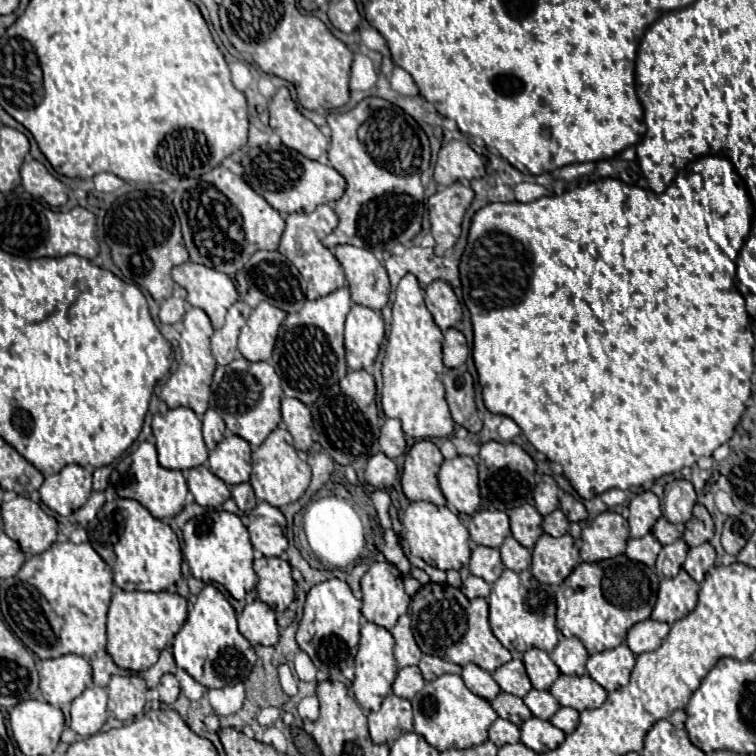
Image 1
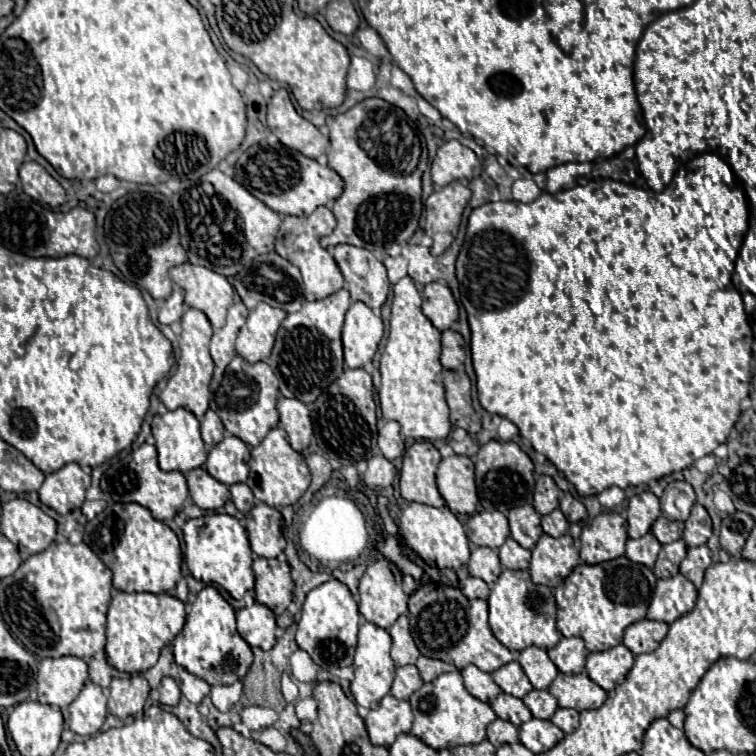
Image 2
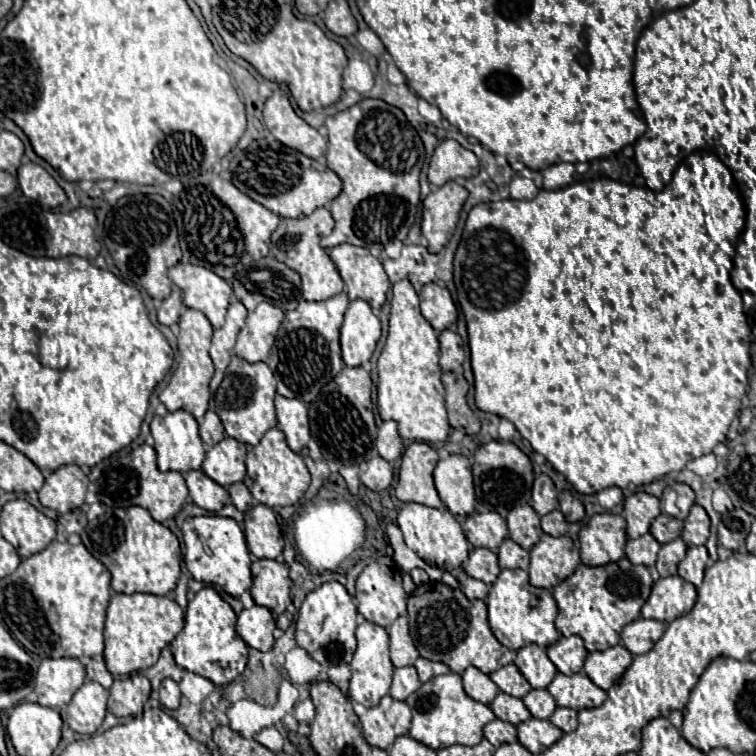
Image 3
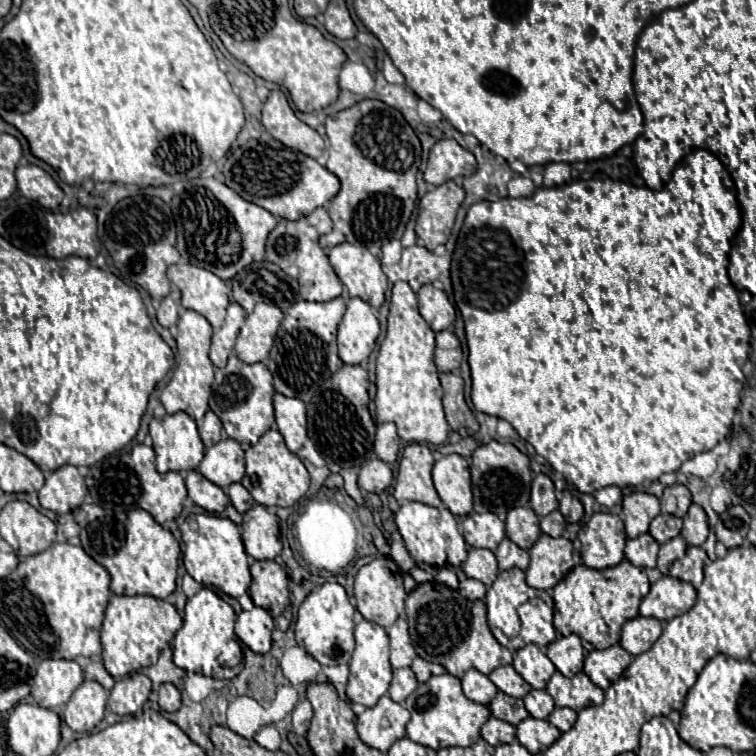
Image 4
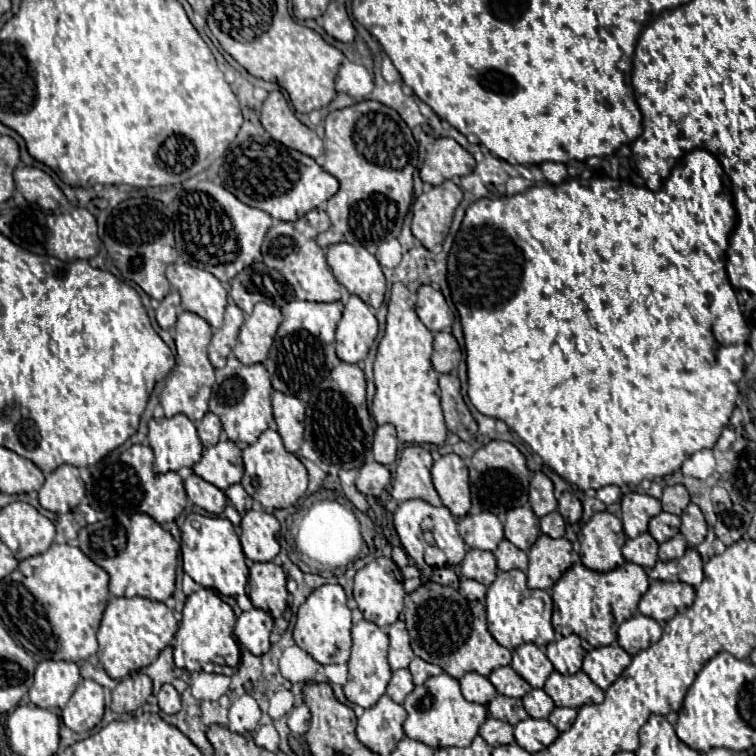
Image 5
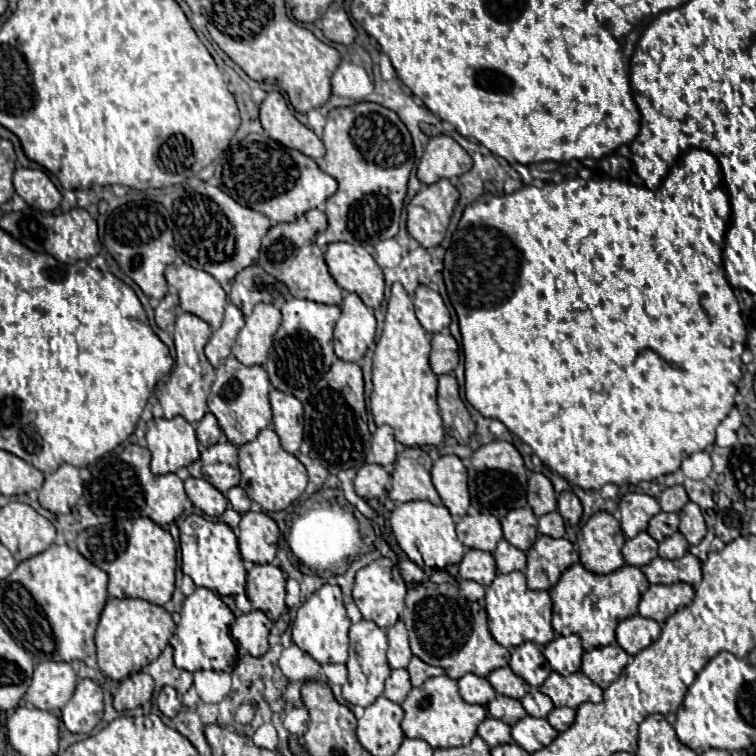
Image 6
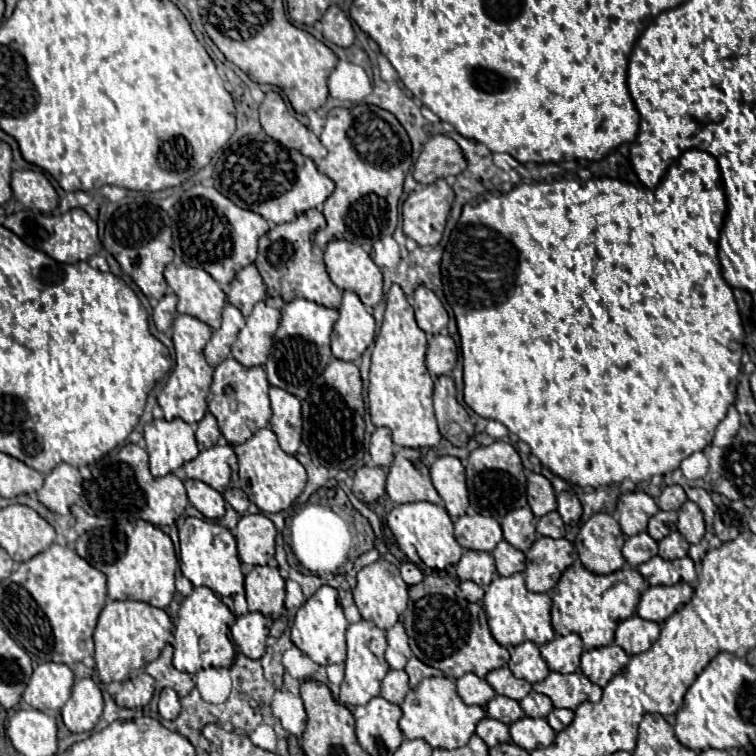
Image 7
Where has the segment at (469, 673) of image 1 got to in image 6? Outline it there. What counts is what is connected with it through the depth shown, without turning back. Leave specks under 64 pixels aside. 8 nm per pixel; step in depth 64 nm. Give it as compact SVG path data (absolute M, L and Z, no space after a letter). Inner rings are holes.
M466 674L458 680L458 688L460 688L460 696L468 702L468 704L480 704L486 706L490 700L496 698L496 690L492 688L492 684L488 684L486 678L480 678L476 674Z

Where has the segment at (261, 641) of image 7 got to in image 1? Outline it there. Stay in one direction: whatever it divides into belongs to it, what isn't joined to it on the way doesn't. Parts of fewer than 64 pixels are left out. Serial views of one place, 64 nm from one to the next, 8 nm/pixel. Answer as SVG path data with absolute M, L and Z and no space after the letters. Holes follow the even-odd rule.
M254 600L242 610L238 616L238 630L250 644L274 646L278 642L276 614L268 604L260 600Z

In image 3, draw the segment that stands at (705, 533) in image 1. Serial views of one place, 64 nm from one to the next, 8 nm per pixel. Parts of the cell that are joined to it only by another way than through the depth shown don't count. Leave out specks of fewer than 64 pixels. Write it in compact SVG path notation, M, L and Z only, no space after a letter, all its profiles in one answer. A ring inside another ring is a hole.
M694 504L690 508L688 518L684 520L682 540L686 542L686 546L700 546L706 544L708 534L710 534L710 518L702 506Z

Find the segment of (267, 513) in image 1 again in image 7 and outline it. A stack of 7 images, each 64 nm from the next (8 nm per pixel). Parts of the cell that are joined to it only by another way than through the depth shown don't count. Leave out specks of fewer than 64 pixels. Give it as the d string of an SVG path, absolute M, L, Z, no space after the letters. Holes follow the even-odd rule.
M264 514L242 516L236 526L238 556L244 564L266 566L274 558L276 528Z

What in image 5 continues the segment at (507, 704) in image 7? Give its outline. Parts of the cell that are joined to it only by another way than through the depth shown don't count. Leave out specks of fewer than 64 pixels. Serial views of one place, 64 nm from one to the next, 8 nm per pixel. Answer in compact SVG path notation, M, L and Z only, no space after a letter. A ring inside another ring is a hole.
M498 694L490 704L488 704L488 712L498 718L498 720L504 720L508 724L518 724L520 720L528 718L524 706L522 706L522 700L518 698L508 698L508 696L502 696Z

